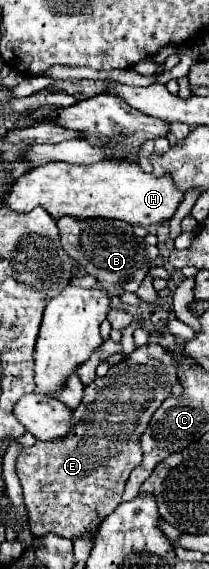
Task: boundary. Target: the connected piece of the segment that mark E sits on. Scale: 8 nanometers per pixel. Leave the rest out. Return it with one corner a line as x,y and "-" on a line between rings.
150,333
150,339
144,347
136,347
134,353
112,365
106,377
96,377
94,383
86,385
80,405
72,409
72,425
66,437
58,437
58,441
36,441
18,455
16,473
24,491
24,507
28,511
28,523
34,537
44,537
48,533
66,537
70,541
84,535
94,537
102,519
110,515
122,501
126,481
132,469
142,461
140,435
146,431
154,411
166,397
170,397
172,387
180,383
178,359
172,351
160,345
160,339
160,333

